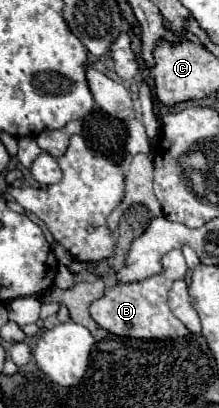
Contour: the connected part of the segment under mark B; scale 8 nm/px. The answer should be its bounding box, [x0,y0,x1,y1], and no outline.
[90,249,188,341]

